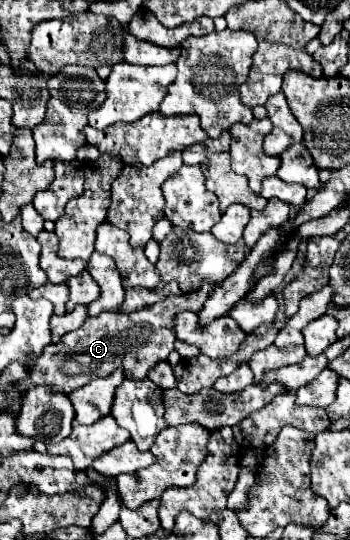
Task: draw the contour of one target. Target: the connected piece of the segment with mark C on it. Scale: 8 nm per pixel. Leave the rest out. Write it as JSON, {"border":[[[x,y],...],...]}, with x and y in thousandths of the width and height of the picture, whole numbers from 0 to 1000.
{"border":[[[569,530],[569,537],[546,537],[511,548],[477,548],[437,563],[437,570],[409,570],[374,581],[346,578],[294,578],[271,589],[249,589],[243,604],[226,611],[186,619],[174,633],[134,641],[100,670],[100,685],[77,689],[77,707],[54,707],[54,730],[83,722],[89,715],[140,715],[157,726],[197,730],[214,719],[243,715],[266,700],[311,696],[340,678],[354,680],[357,700],[409,702],[420,685],[449,670],[477,667],[483,652],[500,637],[500,615],[489,611],[489,589],[523,574],[569,578],[614,530]]]}

